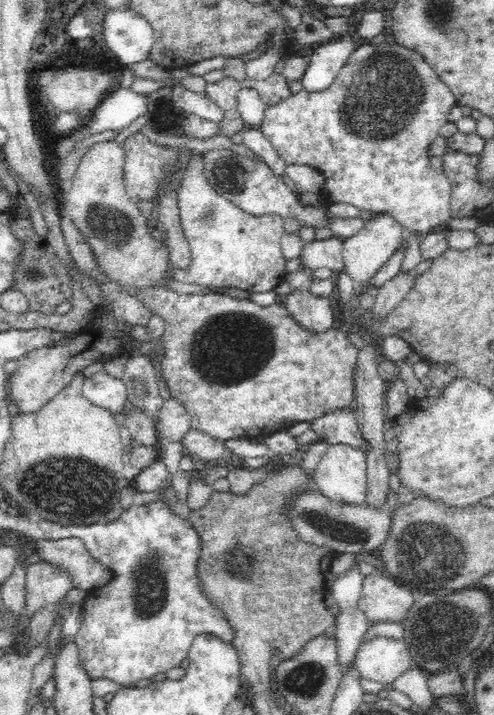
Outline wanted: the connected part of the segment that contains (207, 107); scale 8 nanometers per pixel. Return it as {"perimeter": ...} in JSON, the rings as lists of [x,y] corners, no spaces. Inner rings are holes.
{"perimeter":[[[182,84],[175,85],[172,88],[170,102],[183,111],[193,113],[202,119],[214,123],[223,120],[224,111],[215,102],[211,102],[210,98],[201,92],[187,90]]]}

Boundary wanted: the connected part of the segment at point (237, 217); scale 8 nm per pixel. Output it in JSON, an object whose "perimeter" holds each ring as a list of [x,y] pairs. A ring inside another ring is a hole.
{"perimeter":[[[192,151],[188,166],[178,173],[180,176],[180,192],[178,193],[178,209],[180,225],[191,250],[192,262],[186,268],[171,267],[170,276],[182,283],[191,283],[204,287],[228,287],[247,291],[248,293],[265,293],[274,291],[286,281],[286,260],[282,256],[282,234],[284,219],[280,215],[250,215],[238,209],[232,202],[218,194],[208,184],[203,173],[203,155]]]}

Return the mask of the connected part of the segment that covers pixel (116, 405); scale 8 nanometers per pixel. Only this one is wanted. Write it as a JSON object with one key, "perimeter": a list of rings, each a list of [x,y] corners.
{"perimeter":[[[100,372],[88,380],[84,378],[82,390],[94,406],[101,406],[113,415],[126,408],[127,391],[123,379],[116,379],[106,372]]]}

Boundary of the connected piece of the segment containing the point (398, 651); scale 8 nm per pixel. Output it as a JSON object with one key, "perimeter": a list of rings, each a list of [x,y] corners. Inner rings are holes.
{"perimeter":[[[382,636],[363,640],[354,662],[364,679],[375,680],[382,685],[393,683],[415,666],[404,640],[396,641]]]}

